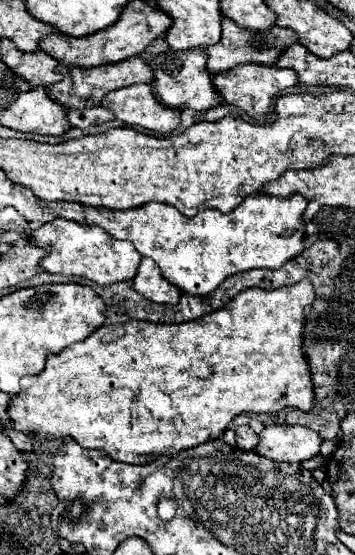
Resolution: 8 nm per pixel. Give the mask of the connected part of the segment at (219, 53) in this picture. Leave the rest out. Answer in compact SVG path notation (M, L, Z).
M224 17L222 19L222 39L216 45L206 49L206 53L208 53L208 65L206 67L212 75L216 75L216 73L228 71L236 65L242 65L242 63L274 65L278 61L278 57L294 43L298 43L298 35L292 29L270 27L268 31L248 31L248 29L238 27L232 19Z

